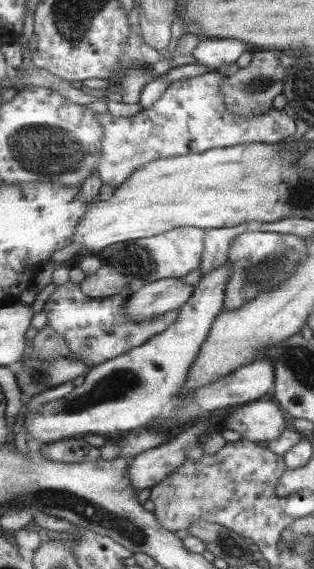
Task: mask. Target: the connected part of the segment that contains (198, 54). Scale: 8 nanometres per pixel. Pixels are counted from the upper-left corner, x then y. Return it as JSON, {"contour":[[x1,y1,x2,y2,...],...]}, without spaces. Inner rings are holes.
{"contour":[[203,37,201,44,193,50,193,56,200,64,217,70,223,64,237,62,245,52,258,50,256,45,237,39,217,39]]}

